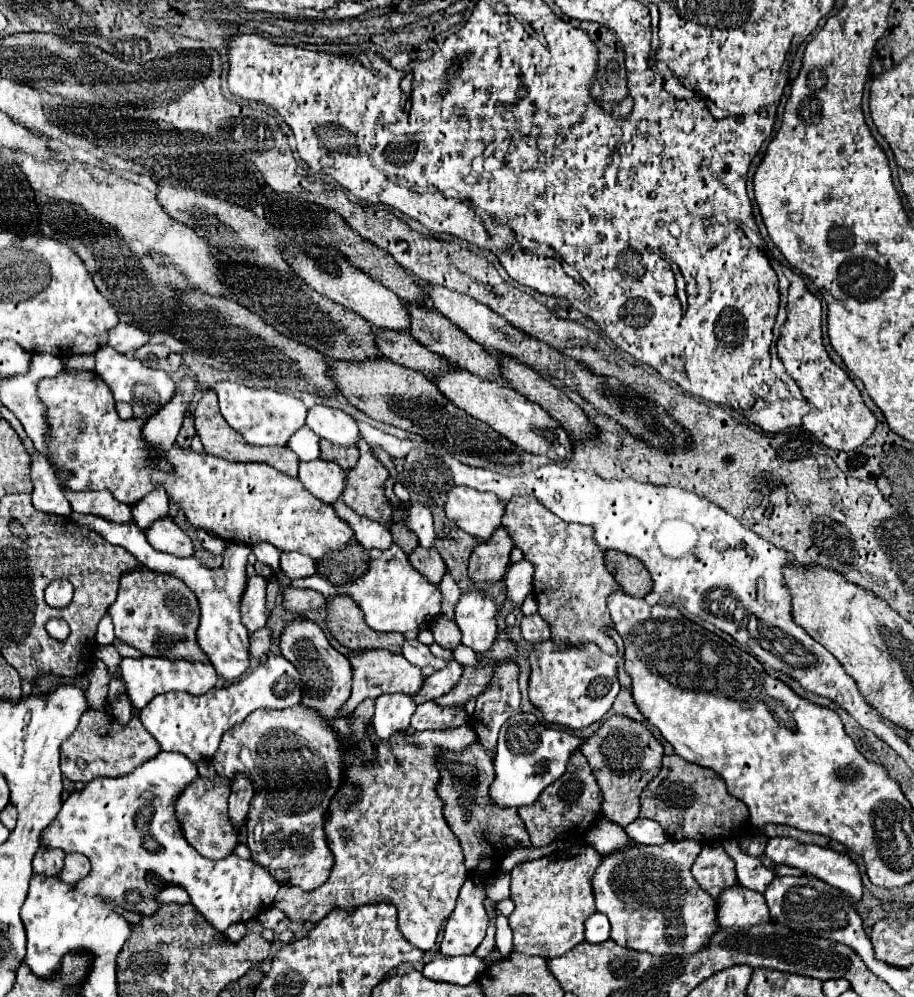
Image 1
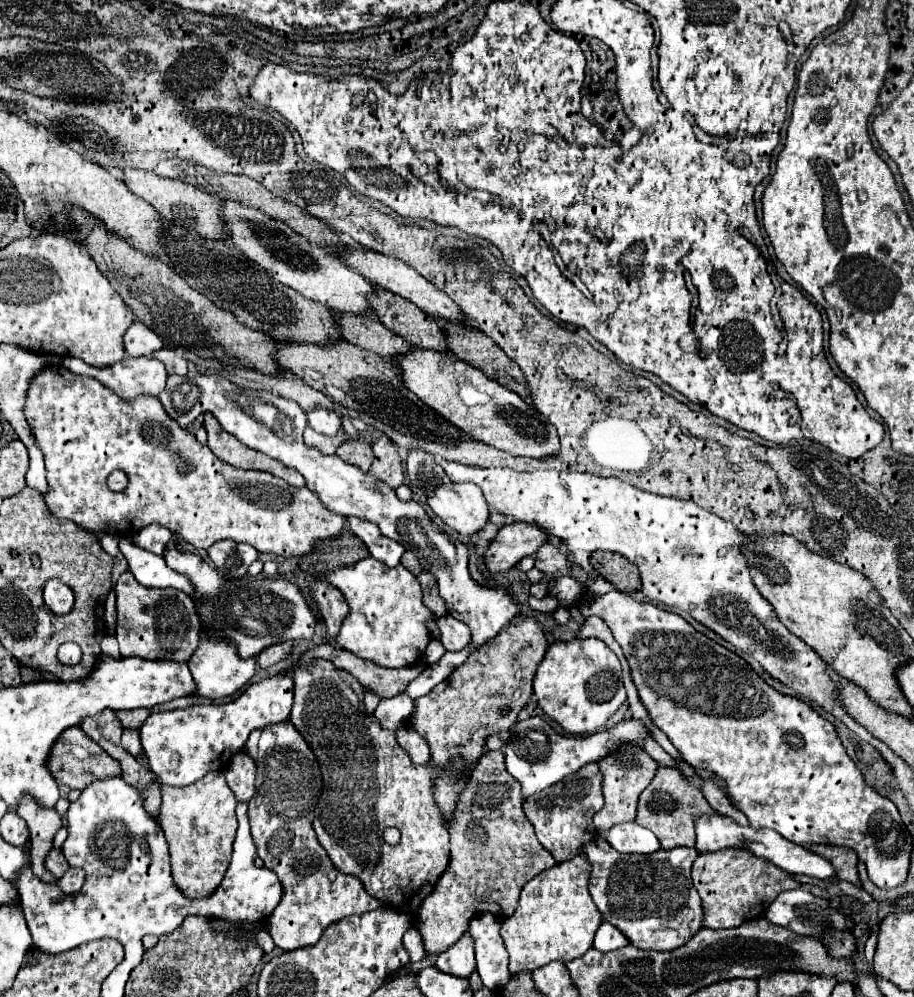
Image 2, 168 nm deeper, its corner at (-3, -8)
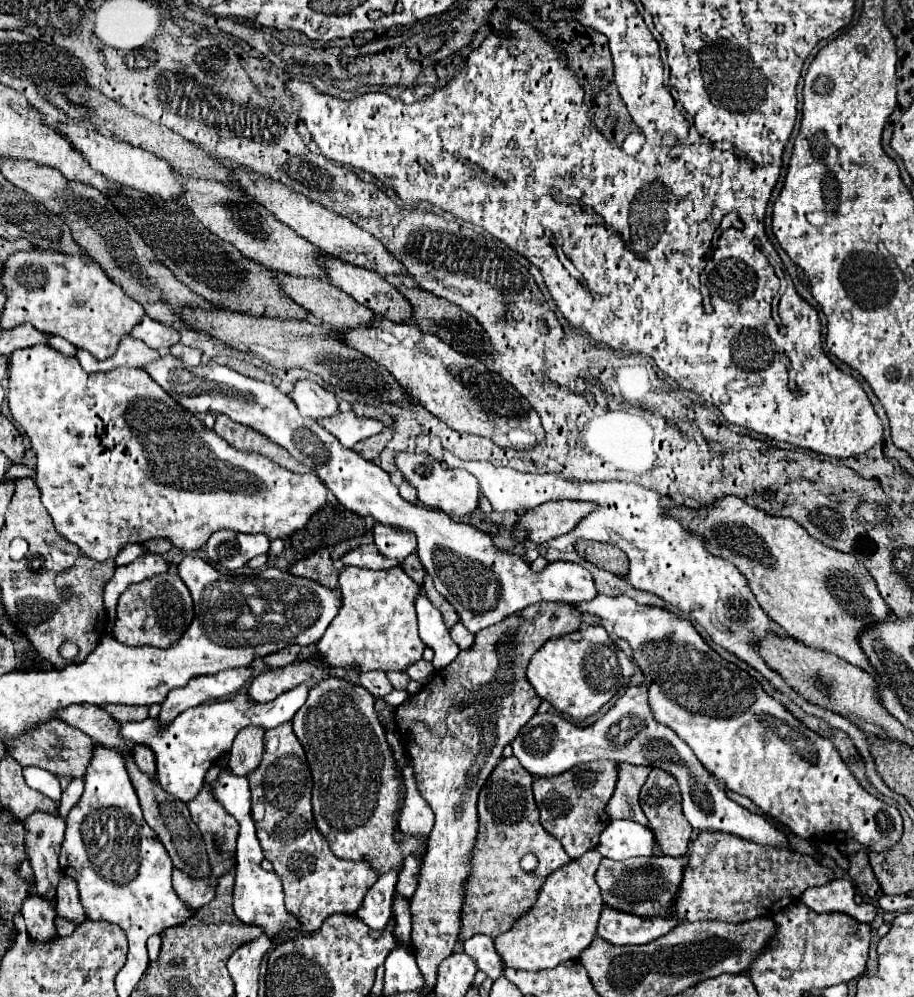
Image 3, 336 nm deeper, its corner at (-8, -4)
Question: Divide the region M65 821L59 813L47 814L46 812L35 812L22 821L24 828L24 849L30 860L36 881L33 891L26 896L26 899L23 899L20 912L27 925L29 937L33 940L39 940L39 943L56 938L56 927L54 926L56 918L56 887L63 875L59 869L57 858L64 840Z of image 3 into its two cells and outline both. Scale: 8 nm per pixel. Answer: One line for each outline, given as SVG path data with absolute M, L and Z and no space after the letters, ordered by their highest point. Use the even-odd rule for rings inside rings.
M35 812L22 821L24 828L24 849L30 860L36 880L33 891L37 891L37 895L44 896L44 899L56 899L56 887L63 875L59 869L57 858L64 840L65 821L59 813L47 814L46 812Z
M32 891L23 899L20 912L30 938L39 940L39 943L56 938L56 899L44 899L37 895L37 891Z

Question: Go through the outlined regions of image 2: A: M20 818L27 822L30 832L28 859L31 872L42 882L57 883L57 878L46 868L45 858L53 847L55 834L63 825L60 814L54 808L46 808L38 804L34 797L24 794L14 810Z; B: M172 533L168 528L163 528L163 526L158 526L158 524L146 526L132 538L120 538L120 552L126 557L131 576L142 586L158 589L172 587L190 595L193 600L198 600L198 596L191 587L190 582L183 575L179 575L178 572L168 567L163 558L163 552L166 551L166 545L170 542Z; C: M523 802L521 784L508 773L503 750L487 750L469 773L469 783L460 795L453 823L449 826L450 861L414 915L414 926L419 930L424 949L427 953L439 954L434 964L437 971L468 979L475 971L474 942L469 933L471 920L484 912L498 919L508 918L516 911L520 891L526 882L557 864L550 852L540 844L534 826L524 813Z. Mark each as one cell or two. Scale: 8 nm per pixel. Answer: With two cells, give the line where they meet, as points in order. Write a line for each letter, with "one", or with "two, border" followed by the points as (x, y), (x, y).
A: one
B: two, border (131, 538), (140, 547), (162, 555)
C: two, border (468, 931), (452, 946), (438, 953)

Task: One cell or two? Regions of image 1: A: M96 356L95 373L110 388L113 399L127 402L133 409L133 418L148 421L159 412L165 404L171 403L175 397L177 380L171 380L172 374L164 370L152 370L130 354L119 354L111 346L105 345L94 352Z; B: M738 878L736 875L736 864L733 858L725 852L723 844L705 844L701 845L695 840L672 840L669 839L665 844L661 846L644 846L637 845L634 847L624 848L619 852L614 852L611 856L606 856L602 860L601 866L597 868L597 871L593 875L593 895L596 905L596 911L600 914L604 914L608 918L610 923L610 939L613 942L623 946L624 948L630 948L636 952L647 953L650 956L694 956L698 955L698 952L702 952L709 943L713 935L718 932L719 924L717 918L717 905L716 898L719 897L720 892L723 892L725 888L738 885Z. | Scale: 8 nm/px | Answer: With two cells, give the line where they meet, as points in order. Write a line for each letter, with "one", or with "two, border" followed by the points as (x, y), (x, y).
A: one
B: two, border (702, 845), (694, 859), (690, 872), (692, 877), (715, 899)

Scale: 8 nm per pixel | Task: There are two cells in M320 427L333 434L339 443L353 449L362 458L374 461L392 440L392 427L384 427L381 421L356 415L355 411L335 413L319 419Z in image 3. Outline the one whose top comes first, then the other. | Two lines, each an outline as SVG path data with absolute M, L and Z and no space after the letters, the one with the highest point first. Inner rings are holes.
M355 411L335 413L334 416L319 419L320 427L333 434L339 443L349 449L353 449L355 444L375 436L384 430L381 421L364 418L356 415Z
M384 427L381 433L355 444L353 450L362 458L374 461L392 440L392 427Z

